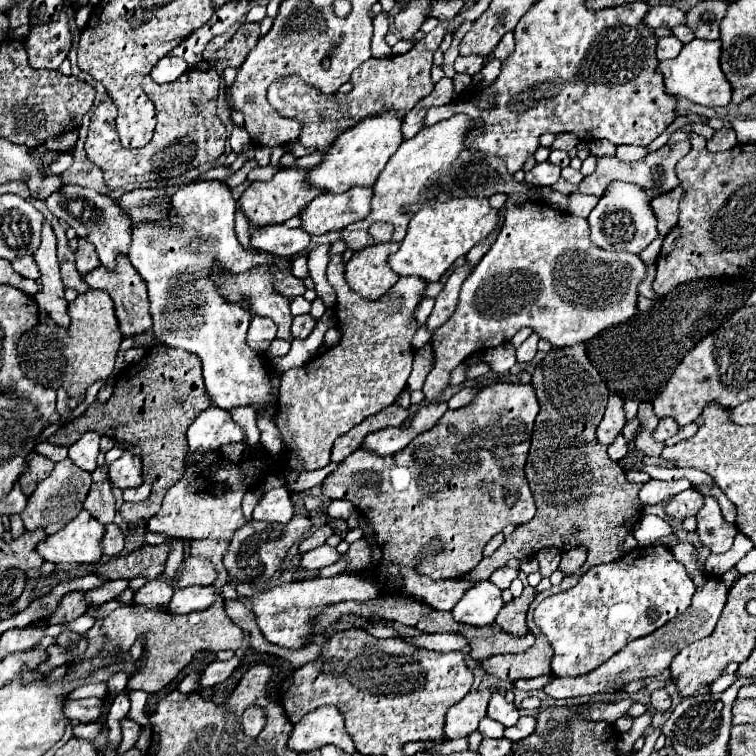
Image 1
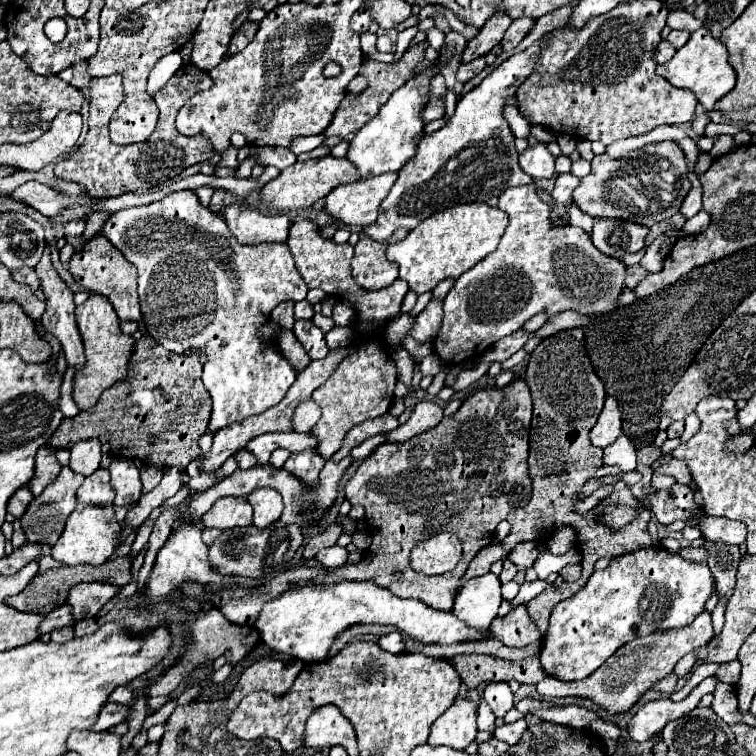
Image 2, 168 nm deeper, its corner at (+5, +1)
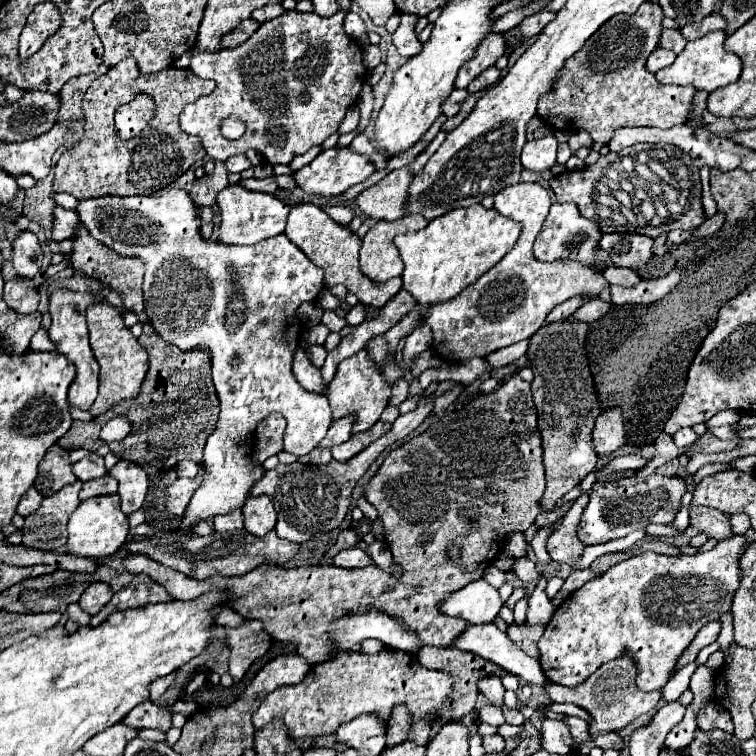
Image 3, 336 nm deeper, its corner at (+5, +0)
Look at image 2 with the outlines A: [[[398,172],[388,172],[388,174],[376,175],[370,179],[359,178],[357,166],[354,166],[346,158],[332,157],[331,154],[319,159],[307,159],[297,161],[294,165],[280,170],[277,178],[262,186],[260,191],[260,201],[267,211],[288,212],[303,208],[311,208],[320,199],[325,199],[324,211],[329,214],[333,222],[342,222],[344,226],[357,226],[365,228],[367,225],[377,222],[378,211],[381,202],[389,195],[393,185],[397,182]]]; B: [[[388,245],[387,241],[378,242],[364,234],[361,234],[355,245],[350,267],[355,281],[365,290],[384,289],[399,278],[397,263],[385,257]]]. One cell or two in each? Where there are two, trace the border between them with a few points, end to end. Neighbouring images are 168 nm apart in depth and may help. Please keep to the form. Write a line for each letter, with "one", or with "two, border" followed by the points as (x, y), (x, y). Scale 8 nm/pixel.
A: two, border (359, 178), (351, 182), (339, 184), (324, 198)
B: one

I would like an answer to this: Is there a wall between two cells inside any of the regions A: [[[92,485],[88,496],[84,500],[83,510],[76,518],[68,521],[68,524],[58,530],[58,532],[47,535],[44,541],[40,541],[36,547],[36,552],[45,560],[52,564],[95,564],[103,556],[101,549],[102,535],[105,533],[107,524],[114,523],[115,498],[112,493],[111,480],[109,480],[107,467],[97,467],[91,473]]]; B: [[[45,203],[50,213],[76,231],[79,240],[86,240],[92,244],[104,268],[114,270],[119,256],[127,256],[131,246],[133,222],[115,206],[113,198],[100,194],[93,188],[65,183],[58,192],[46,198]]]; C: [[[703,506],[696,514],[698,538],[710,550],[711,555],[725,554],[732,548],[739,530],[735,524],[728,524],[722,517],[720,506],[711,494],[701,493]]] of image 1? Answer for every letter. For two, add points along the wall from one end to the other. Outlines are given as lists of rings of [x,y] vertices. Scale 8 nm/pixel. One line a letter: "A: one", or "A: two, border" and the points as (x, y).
A: two, border (83, 509), (94, 517), (104, 527)
B: one
C: one

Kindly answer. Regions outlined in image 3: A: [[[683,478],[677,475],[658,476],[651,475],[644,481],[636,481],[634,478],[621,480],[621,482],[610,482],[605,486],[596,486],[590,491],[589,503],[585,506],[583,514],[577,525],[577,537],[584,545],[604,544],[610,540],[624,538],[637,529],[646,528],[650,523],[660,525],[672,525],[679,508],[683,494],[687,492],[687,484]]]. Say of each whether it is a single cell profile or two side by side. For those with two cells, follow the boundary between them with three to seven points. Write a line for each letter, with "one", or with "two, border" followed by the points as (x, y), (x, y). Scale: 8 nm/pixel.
A: one

